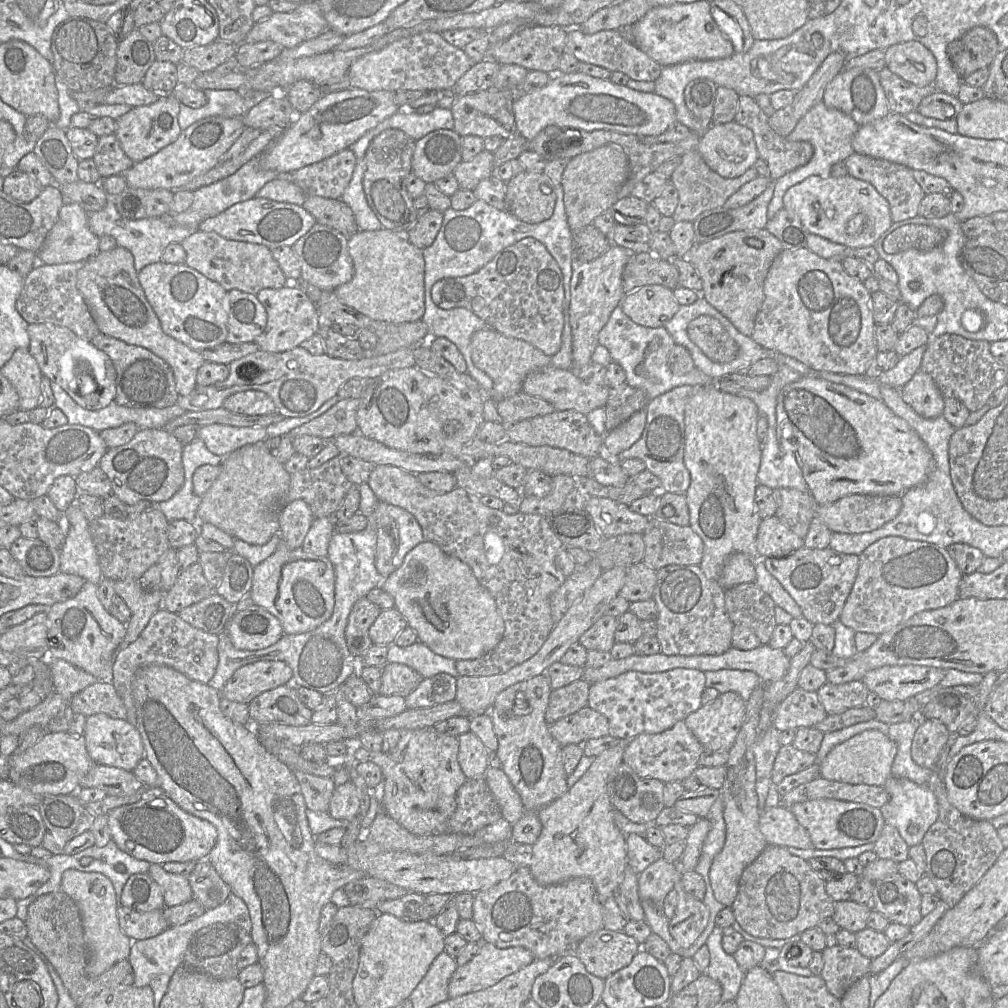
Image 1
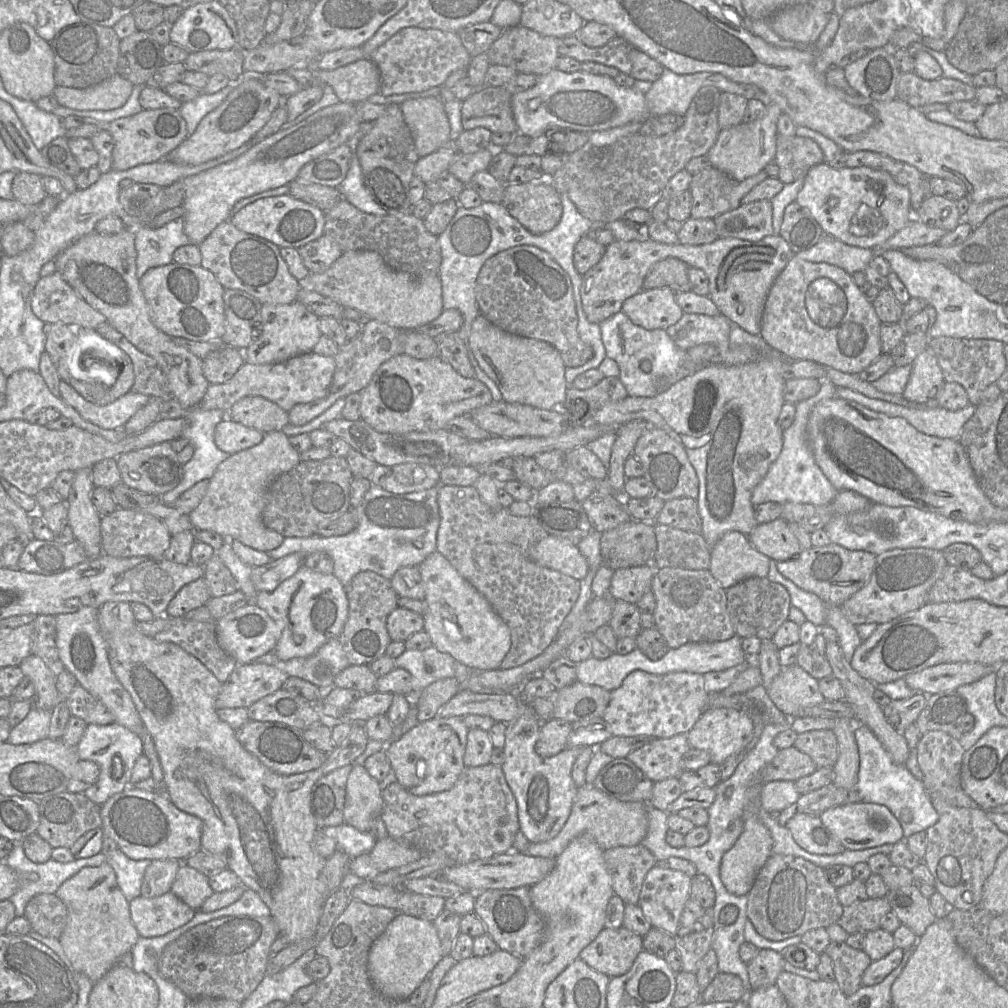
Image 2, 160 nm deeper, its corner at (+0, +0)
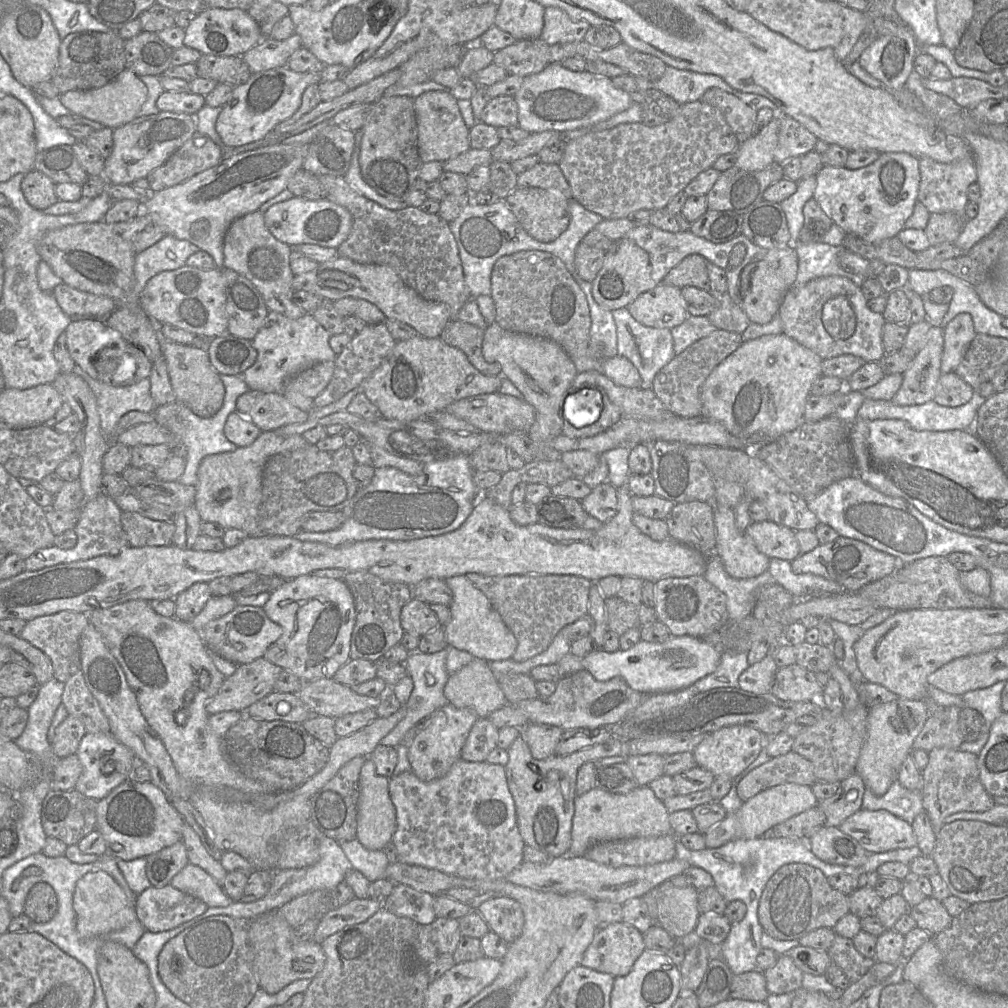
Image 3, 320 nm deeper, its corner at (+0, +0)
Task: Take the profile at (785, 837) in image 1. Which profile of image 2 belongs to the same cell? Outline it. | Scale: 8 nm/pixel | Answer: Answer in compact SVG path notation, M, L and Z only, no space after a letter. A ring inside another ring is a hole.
M796 814L785 827L790 830L796 843L809 853L833 855L846 850L819 816Z

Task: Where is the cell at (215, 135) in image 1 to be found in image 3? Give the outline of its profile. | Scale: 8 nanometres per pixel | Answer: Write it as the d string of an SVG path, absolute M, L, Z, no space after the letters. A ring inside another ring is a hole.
M286 65L252 74L247 82L234 86L218 115L215 129L226 146L237 147L262 139L278 123L299 108L302 94L310 84L319 84L320 73L294 72Z

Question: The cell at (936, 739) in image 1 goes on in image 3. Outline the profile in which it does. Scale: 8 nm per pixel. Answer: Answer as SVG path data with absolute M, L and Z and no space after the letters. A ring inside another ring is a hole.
M935 748L928 752L929 761L921 772L922 805L930 818L935 834L945 825L945 818L957 812L985 812L995 805L995 800L980 781L977 755L960 749Z

